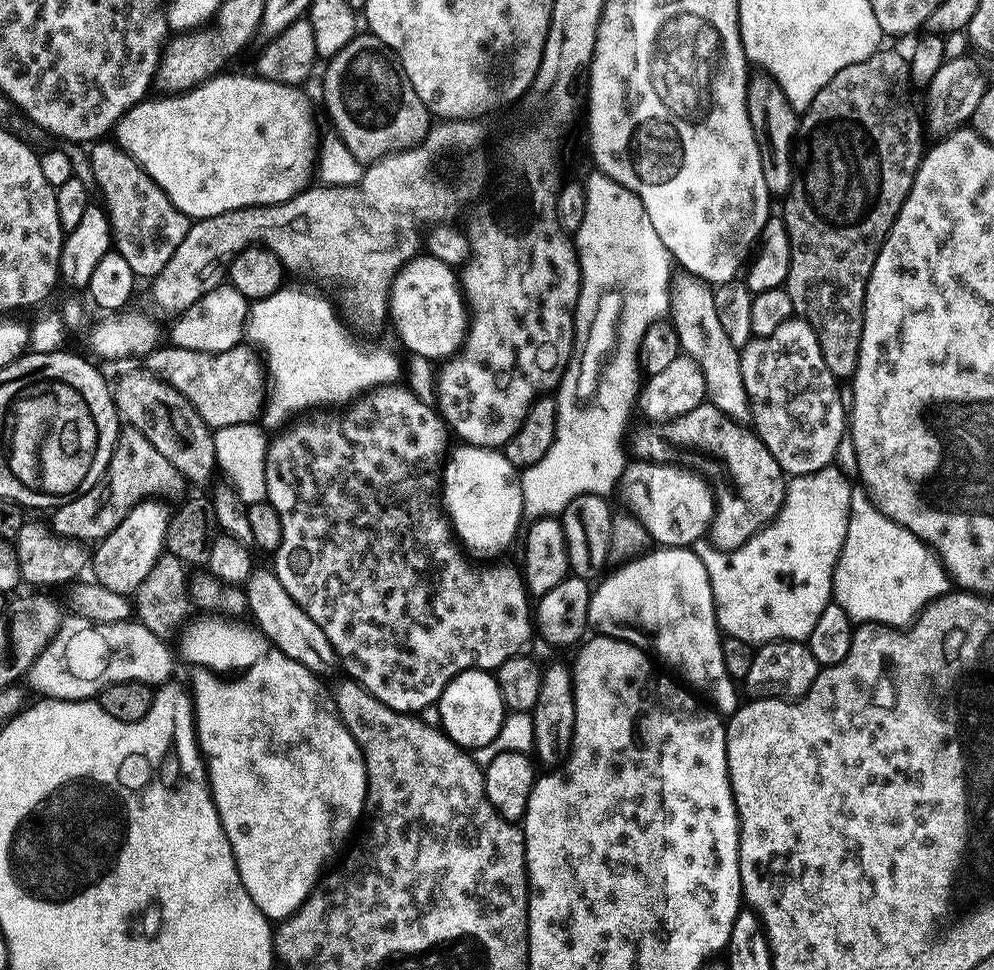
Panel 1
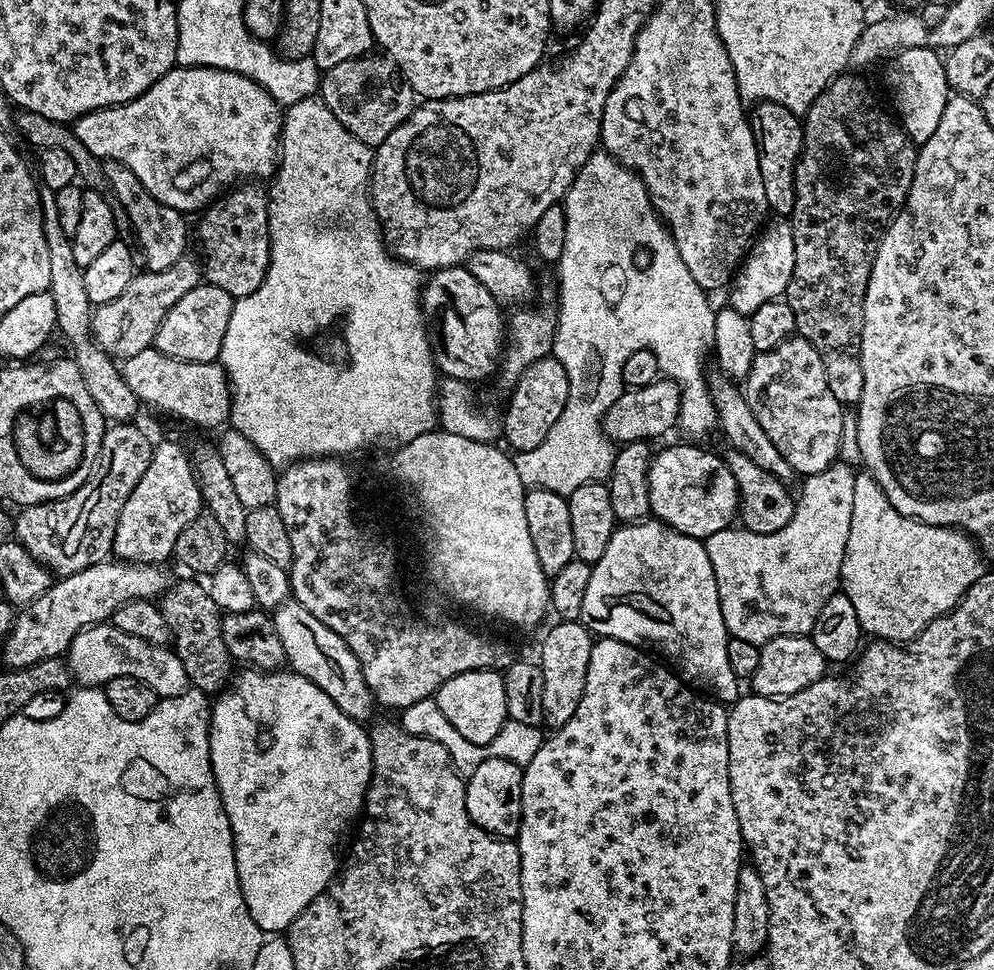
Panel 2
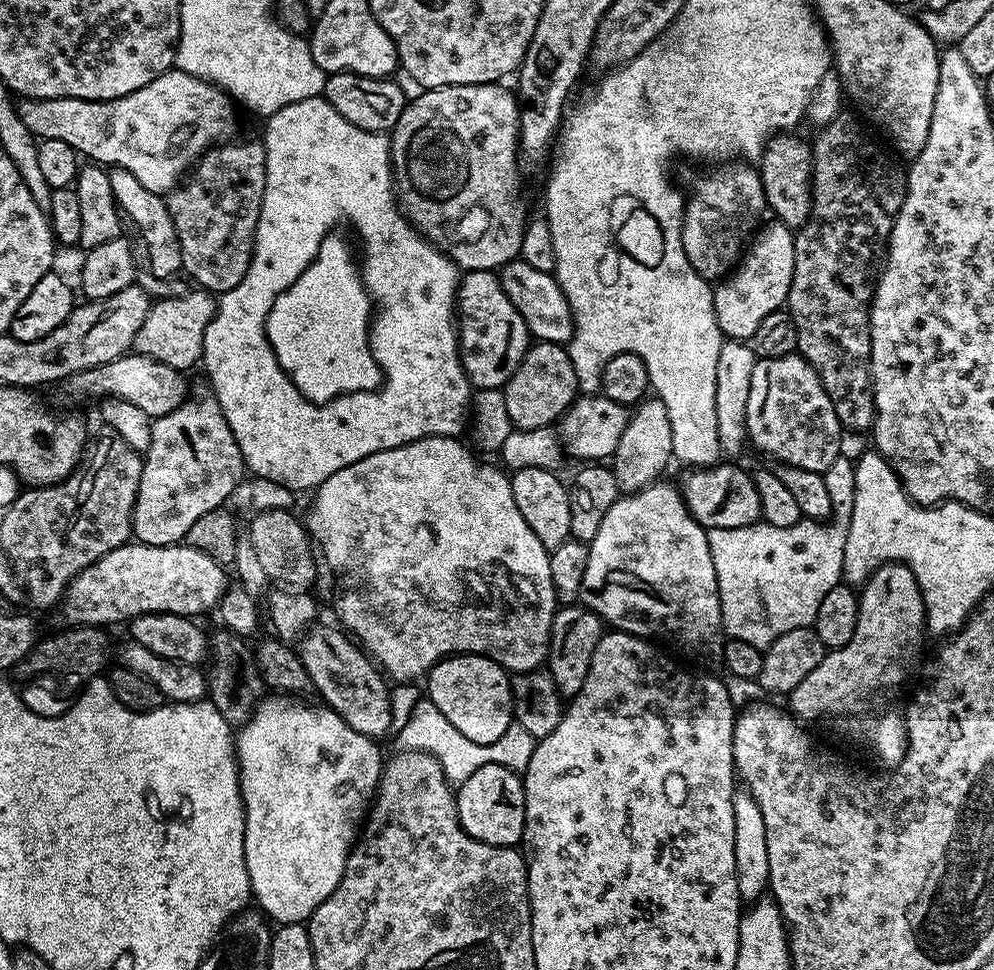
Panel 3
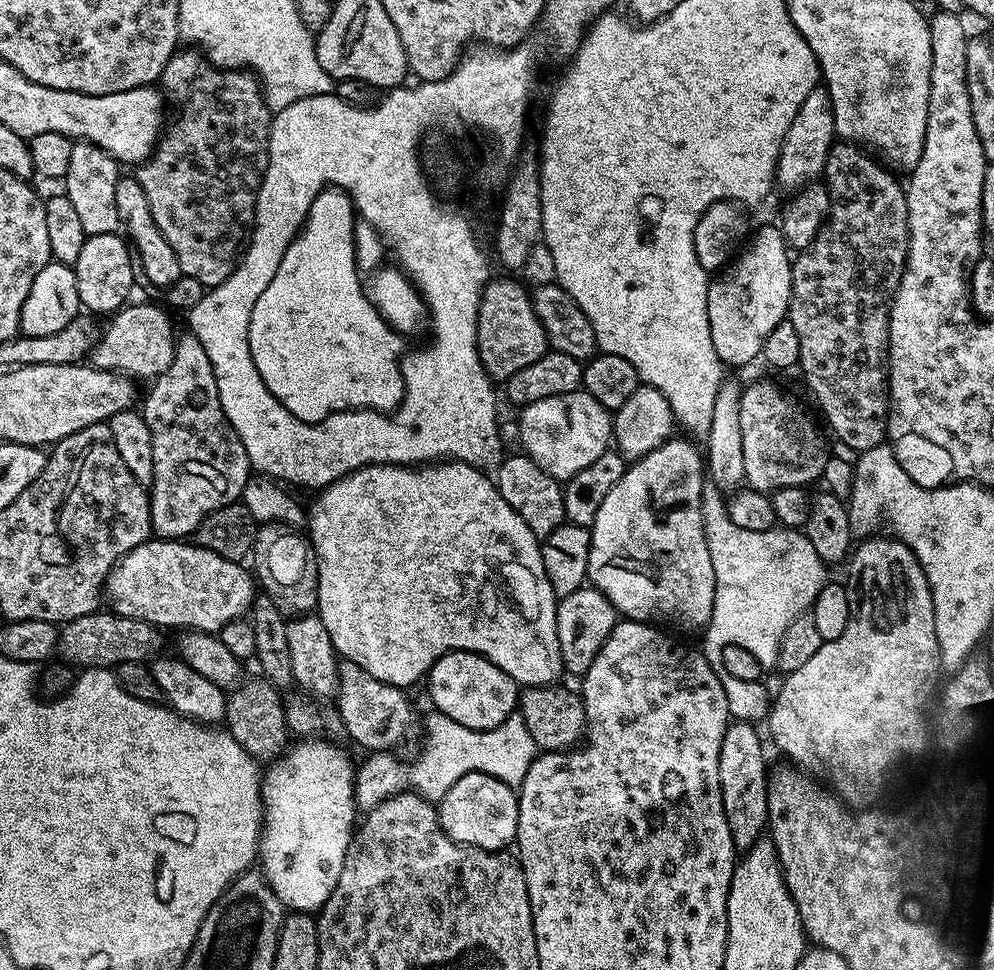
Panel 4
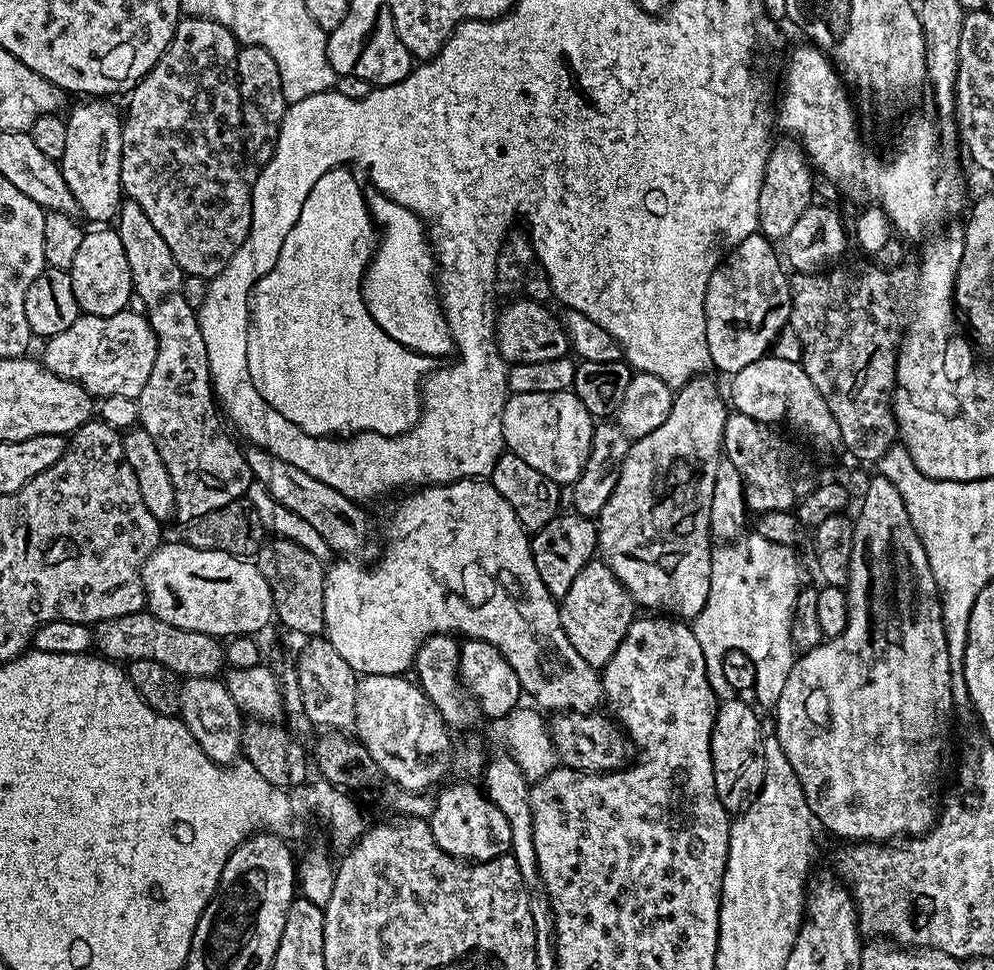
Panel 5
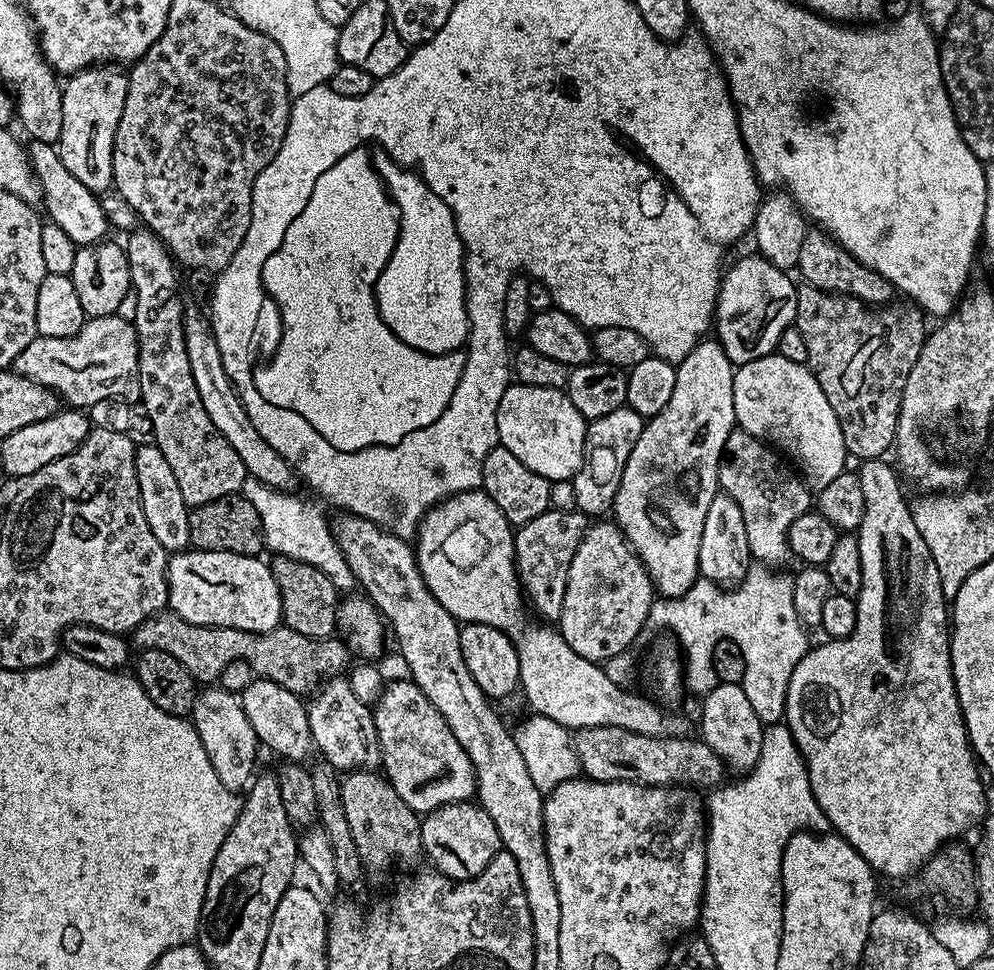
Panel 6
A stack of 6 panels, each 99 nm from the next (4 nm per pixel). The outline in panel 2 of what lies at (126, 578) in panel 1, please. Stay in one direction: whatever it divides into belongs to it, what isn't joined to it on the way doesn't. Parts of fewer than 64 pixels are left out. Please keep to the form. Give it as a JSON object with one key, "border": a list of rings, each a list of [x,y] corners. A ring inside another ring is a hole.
{"border":[[[164,440],[157,443],[152,450],[152,461],[146,466],[146,474],[138,478],[138,486],[126,498],[126,502],[120,508],[116,519],[116,527],[112,529],[111,555],[117,561],[129,564],[154,564],[163,565],[164,559],[169,559],[174,550],[174,542],[178,542],[178,534],[194,522],[194,518],[201,515],[202,497],[200,494],[200,483],[196,481],[196,473],[190,463],[189,453],[183,452],[172,440]]]}

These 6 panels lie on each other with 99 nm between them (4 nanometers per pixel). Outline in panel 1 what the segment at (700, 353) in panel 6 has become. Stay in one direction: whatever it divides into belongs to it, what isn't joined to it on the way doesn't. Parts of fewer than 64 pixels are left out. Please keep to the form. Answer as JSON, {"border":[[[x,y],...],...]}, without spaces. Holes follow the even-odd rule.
{"border":[[[656,546],[653,549],[653,552],[648,552],[637,560],[626,561],[621,568],[614,569],[612,573],[609,571],[592,588],[588,623],[593,629],[596,628],[595,631],[601,636],[613,636],[636,644],[657,657],[660,655],[669,664],[667,667],[685,685],[695,689],[709,705],[714,706],[721,717],[730,717],[740,707],[742,696],[738,691],[737,681],[732,680],[730,674],[726,674],[726,662],[722,662],[722,646],[720,645],[722,633],[720,625],[716,622],[716,603],[712,597],[712,583],[706,574],[706,566],[691,547]]]}

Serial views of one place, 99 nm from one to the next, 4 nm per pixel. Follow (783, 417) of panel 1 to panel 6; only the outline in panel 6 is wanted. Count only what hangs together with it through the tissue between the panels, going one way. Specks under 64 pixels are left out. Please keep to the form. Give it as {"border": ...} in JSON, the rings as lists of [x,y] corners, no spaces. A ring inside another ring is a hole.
{"border":[[[733,430],[726,438],[720,462],[719,487],[723,495],[734,498],[734,502],[738,502],[738,510],[742,510],[751,559],[773,570],[784,566],[780,564],[786,563],[792,556],[788,545],[788,531],[794,518],[809,511],[814,504],[814,496],[808,485],[779,458],[781,459],[763,440]]]}

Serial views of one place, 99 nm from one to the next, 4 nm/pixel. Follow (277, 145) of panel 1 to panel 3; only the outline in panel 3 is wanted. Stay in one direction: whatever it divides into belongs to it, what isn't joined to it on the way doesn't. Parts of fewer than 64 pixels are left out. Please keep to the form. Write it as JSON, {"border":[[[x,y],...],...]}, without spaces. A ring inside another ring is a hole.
{"border":[[[169,70],[158,78],[154,78],[154,82],[150,82],[146,86],[142,86],[142,90],[134,90],[130,94],[126,94],[117,100],[79,100],[78,98],[54,98],[53,100],[29,100],[21,99],[18,104],[18,111],[22,122],[26,122],[28,129],[32,131],[33,136],[40,140],[61,140],[62,142],[70,142],[70,146],[74,146],[74,150],[81,157],[87,158],[89,161],[95,162],[101,166],[111,166],[121,168],[122,170],[130,170],[130,174],[134,174],[134,178],[138,178],[138,182],[142,182],[142,186],[146,186],[146,190],[151,192],[159,192],[167,194],[177,187],[185,179],[186,173],[195,165],[196,161],[208,151],[209,148],[215,148],[221,142],[228,142],[233,139],[232,136],[236,132],[236,108],[231,96],[224,91],[223,88],[217,88],[215,84],[207,84],[204,80],[194,78],[185,72],[177,72]]]}

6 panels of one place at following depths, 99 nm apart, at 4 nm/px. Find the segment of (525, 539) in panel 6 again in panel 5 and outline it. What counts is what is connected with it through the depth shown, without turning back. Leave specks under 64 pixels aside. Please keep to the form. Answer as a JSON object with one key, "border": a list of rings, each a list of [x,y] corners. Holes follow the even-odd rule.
{"border":[[[568,510],[539,528],[530,543],[534,566],[538,566],[538,578],[542,578],[546,590],[553,598],[563,598],[566,590],[570,590],[574,583],[574,578],[582,574],[582,566],[586,566],[597,555],[598,524],[591,516],[578,516]]]}

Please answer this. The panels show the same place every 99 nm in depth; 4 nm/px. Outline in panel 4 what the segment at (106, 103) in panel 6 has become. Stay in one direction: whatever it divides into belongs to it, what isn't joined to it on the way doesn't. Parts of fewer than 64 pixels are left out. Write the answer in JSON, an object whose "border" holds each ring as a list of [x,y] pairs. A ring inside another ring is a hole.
{"border":[[[76,142],[70,154],[70,170],[62,181],[63,191],[74,205],[74,211],[82,222],[85,237],[98,234],[119,233],[122,225],[118,214],[118,202],[114,202],[114,190],[122,175],[121,165],[96,144]]]}

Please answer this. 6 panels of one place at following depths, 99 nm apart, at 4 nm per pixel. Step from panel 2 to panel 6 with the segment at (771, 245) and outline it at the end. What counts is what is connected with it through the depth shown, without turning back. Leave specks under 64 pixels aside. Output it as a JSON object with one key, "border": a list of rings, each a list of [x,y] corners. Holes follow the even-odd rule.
{"border":[[[759,254],[744,256],[737,264],[727,265],[720,282],[720,292],[716,296],[714,313],[714,336],[720,341],[722,350],[726,350],[726,358],[730,358],[733,366],[746,362],[754,362],[763,356],[776,352],[778,338],[782,338],[782,330],[793,327],[796,318],[797,281],[792,281],[787,271],[779,269]]]}

